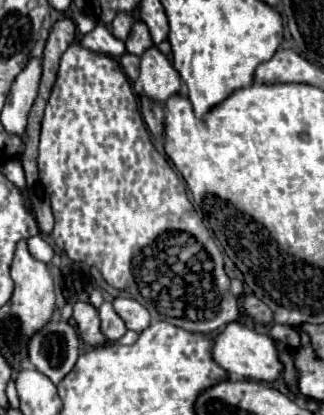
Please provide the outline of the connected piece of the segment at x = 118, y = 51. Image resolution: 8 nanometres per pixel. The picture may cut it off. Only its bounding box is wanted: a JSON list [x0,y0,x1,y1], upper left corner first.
[81,24,125,56]

